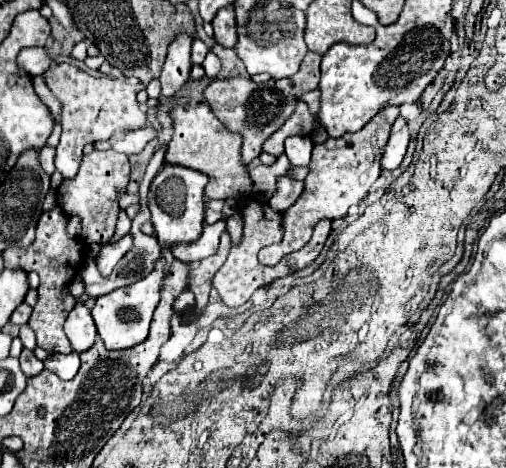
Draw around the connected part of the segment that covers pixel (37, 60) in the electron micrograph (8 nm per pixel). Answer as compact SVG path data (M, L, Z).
M28 47L28 49L22 49L18 53L18 65L24 67L26 73L36 77L50 67L50 61L46 59L44 47Z

